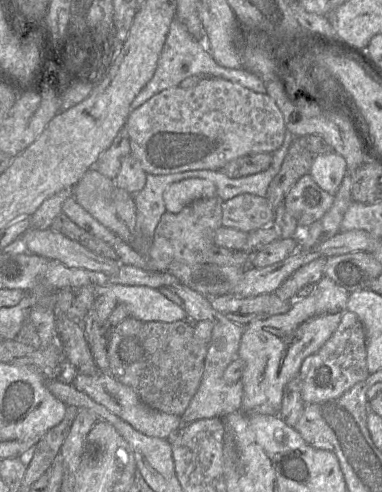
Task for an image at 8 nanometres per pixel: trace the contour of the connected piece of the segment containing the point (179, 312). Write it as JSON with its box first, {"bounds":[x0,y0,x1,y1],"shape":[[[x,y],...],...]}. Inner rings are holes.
{"bounds":[98,284,187,323],"shape":[[[111,284],[98,289],[98,295],[108,294],[126,306],[129,316],[152,322],[172,323],[187,318],[185,309],[167,299],[159,290],[147,286]]]}

